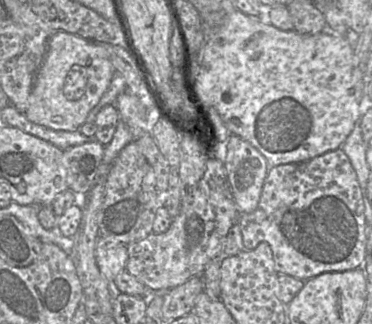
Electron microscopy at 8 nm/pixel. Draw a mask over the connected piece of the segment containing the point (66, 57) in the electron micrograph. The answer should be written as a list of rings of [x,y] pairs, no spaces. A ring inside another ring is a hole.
[[[63,31],[51,32],[47,51],[28,98],[24,112],[26,118],[55,131],[79,131],[89,112],[110,86],[115,74],[106,44]]]

